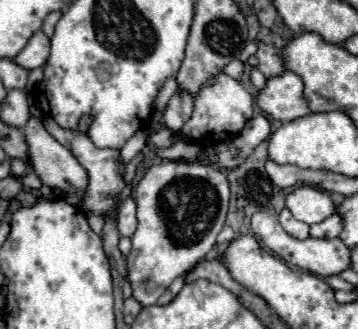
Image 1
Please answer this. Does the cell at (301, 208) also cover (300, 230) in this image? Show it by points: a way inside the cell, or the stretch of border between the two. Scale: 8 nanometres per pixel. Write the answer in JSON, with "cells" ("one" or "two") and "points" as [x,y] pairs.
{"cells":"two","points":[[285,208],[288,208],[296,219],[304,221],[304,223],[308,223],[308,225],[311,226]]}

